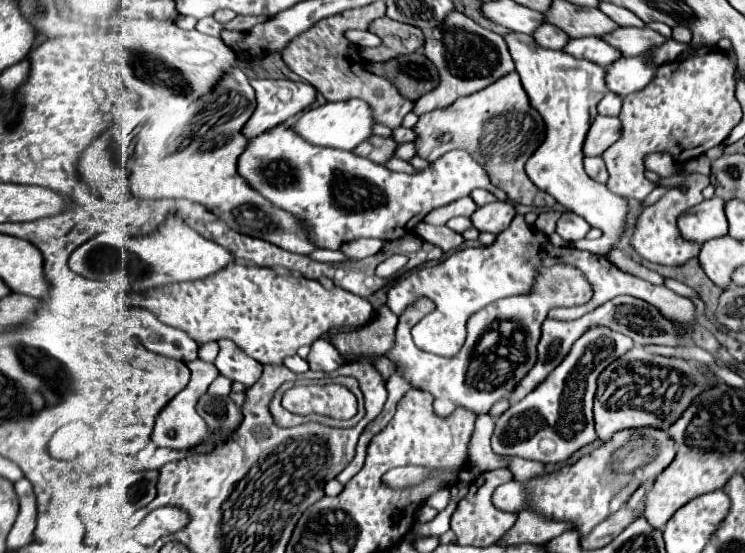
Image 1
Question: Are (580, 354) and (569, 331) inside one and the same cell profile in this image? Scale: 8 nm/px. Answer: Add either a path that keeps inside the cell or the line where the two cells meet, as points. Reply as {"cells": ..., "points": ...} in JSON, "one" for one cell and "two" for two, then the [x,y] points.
{"cells":"two","points":[[517,402],[532,392],[542,380],[546,379],[546,376],[550,375],[550,372],[568,355],[574,342],[585,334],[587,328]]}

